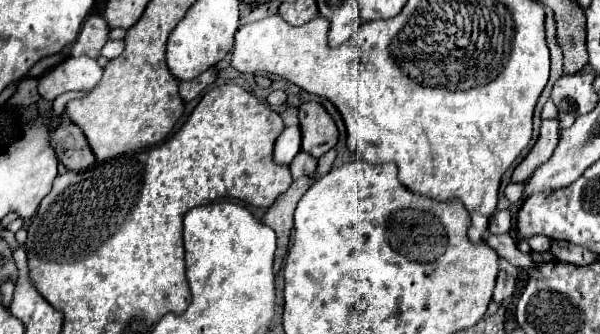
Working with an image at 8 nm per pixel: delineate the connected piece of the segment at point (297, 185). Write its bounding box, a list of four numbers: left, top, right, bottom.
[262,178,312,272]

